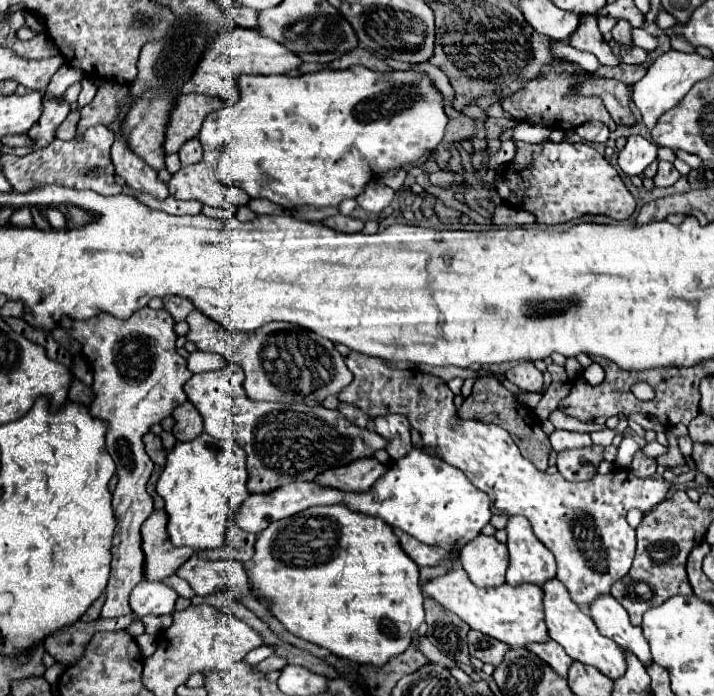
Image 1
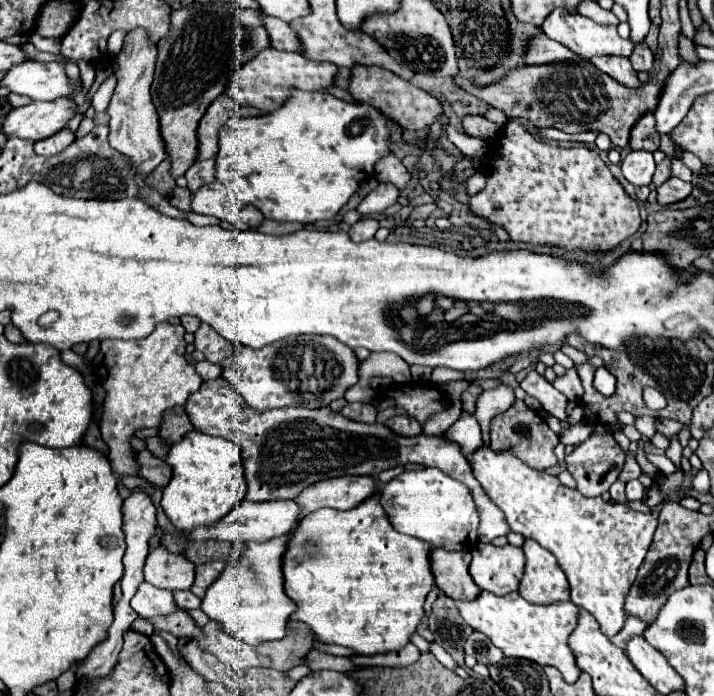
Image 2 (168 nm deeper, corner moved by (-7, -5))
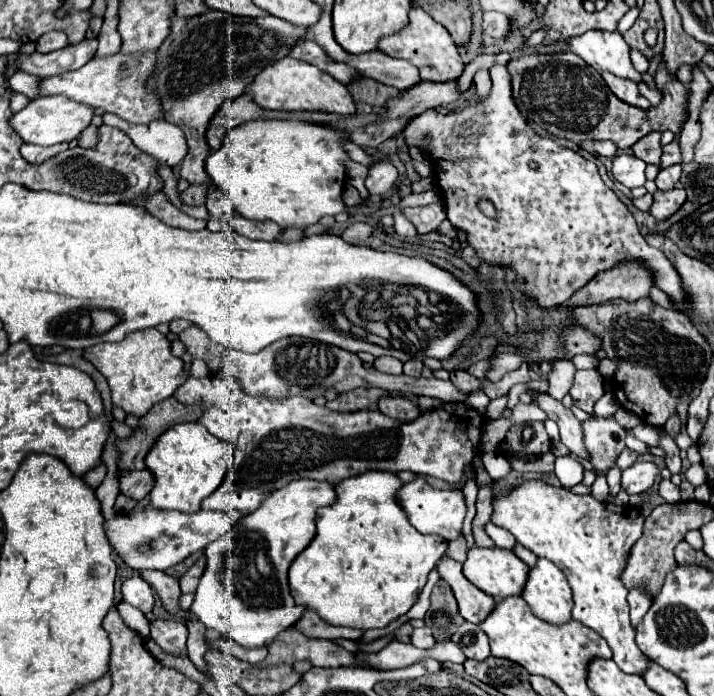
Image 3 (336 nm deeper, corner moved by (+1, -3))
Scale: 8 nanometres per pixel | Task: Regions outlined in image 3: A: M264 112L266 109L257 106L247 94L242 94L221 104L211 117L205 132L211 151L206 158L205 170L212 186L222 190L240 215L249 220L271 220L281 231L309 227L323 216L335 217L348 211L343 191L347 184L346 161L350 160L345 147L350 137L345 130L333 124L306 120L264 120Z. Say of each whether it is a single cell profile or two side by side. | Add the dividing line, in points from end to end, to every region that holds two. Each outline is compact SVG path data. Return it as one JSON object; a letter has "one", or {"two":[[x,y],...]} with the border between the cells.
{"A":{"two":[[261,119],[246,121],[232,127],[226,133],[221,145],[211,152]]}}

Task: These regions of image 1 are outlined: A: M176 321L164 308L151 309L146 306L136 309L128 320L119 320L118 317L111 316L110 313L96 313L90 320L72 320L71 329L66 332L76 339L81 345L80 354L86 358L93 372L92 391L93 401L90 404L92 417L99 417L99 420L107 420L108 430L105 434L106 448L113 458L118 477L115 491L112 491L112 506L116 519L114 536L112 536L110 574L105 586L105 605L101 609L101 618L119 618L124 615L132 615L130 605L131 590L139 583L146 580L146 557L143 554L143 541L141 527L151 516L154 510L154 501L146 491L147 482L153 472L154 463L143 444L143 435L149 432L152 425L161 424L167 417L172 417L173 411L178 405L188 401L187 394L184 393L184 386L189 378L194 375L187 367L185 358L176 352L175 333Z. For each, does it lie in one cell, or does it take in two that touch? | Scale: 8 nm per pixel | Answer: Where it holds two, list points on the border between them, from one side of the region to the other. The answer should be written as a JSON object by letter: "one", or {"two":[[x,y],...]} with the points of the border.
{"A":"one"}

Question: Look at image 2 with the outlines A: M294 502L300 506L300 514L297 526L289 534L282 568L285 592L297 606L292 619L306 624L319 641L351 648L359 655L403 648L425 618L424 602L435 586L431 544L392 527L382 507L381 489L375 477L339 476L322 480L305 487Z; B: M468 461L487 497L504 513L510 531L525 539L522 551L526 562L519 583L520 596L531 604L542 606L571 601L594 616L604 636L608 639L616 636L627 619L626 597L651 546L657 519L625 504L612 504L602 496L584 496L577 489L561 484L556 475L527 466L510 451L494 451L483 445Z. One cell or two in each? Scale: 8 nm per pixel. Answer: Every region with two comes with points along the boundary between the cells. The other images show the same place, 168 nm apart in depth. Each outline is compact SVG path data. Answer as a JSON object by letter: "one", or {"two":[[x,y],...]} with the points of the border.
{"A":{"two":[[378,486],[368,497],[347,510],[322,506],[308,513],[297,523]]},"B":{"two":[[525,539],[531,538],[537,541],[555,558],[567,578],[571,600]]}}

